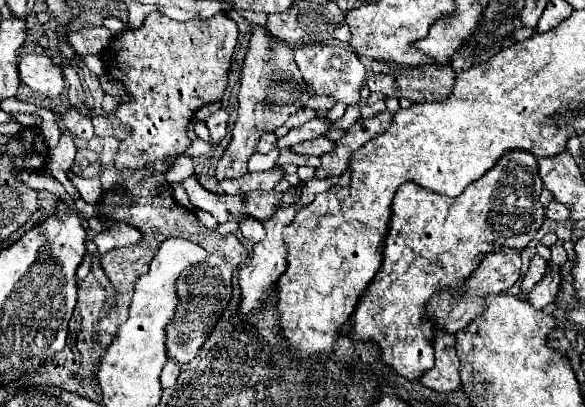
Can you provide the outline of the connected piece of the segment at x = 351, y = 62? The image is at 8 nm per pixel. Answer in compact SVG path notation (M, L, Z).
M340 45L300 47L296 49L296 65L314 95L330 95L336 101L344 101L346 105L354 105L360 101L360 89L366 81L366 67L358 59L358 55L354 55L354 51Z

